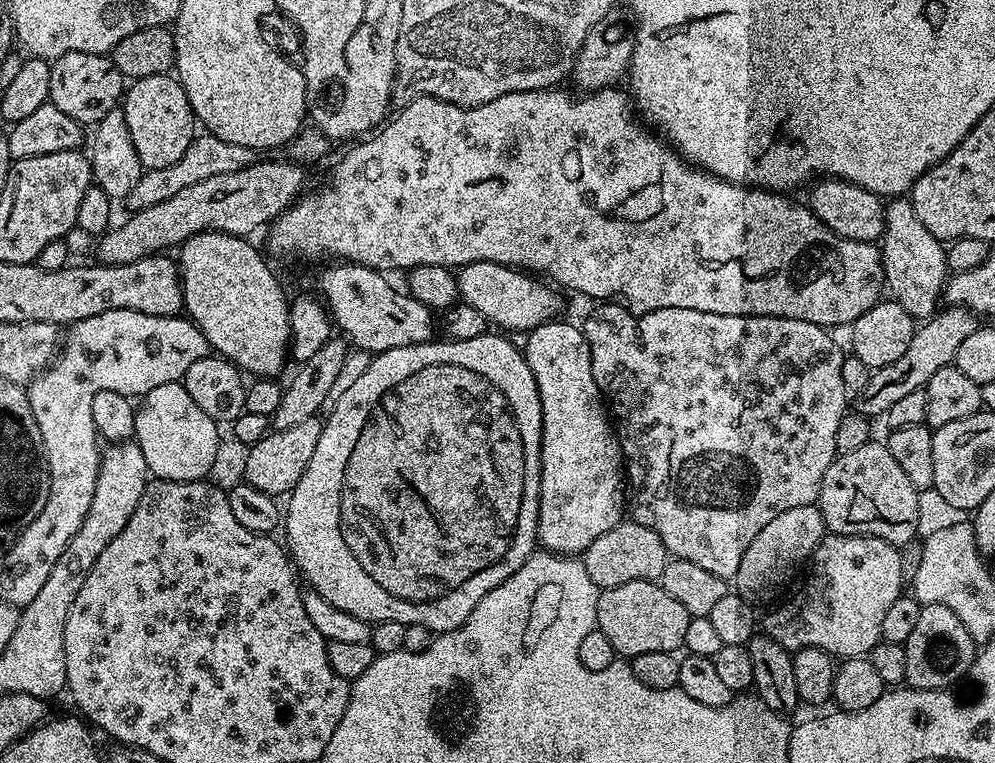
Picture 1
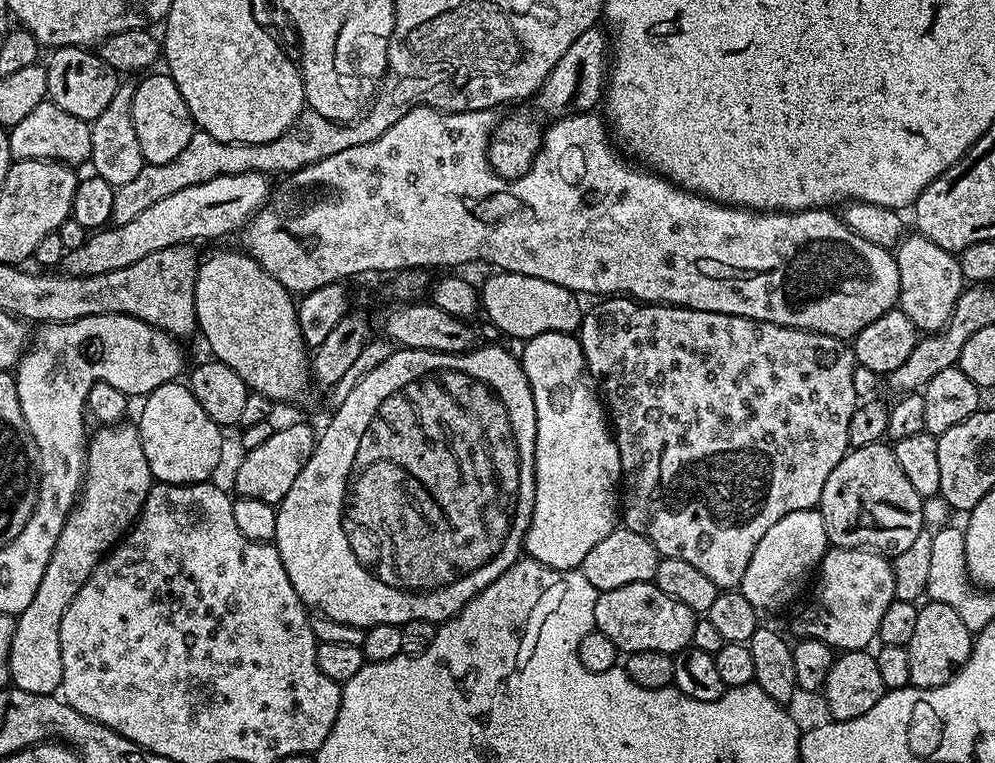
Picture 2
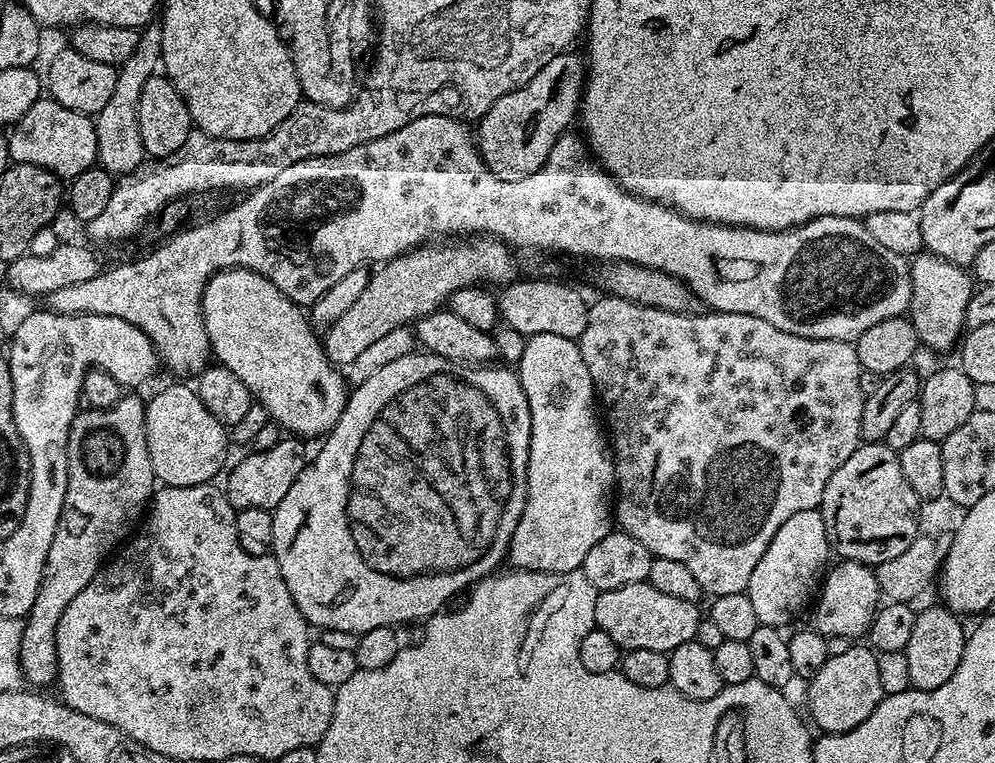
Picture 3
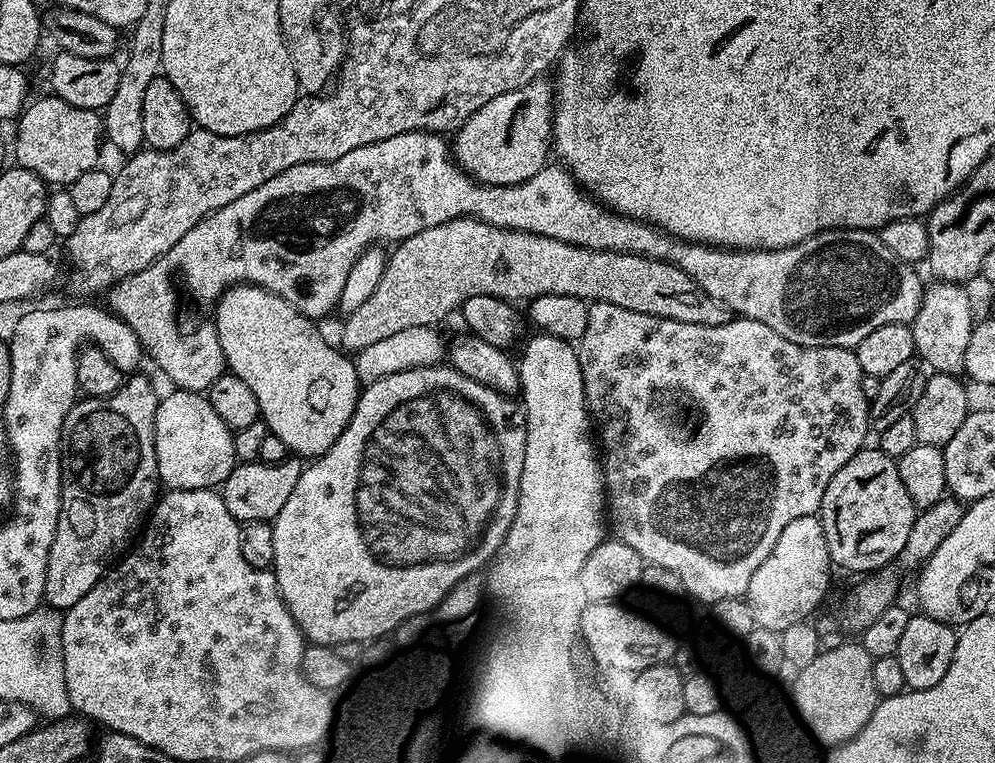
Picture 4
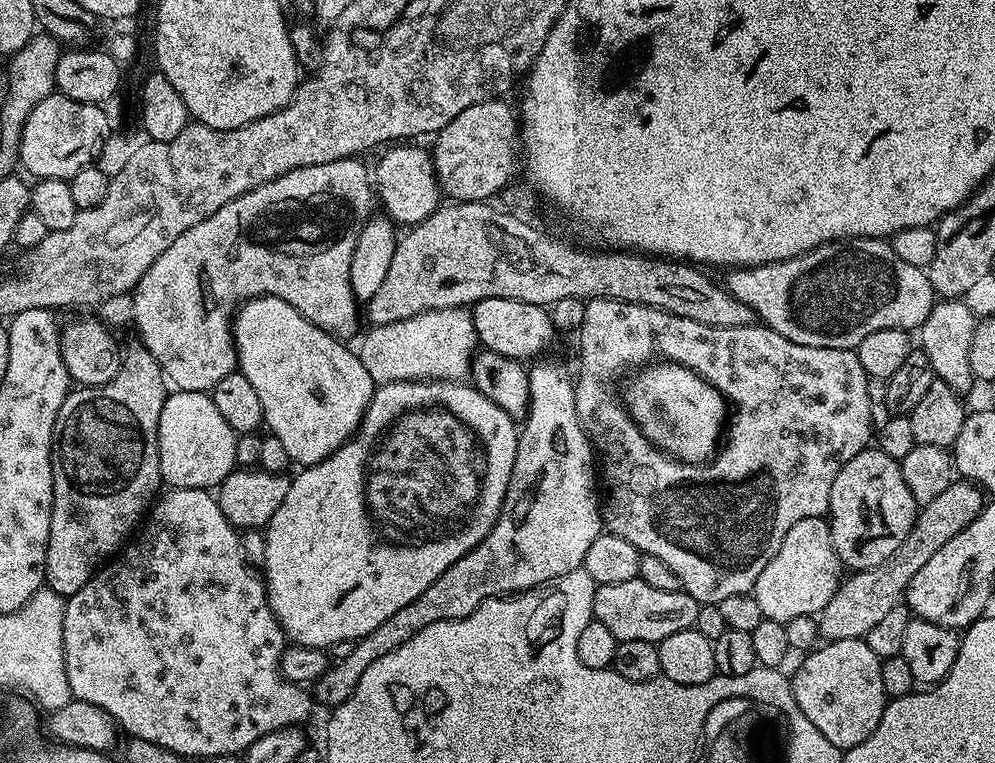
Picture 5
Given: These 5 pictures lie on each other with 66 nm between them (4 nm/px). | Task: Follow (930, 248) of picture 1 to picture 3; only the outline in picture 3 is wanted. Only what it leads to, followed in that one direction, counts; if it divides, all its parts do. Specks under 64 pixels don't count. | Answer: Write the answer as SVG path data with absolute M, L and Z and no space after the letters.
M927 250L921 251L910 267L912 293L907 315L916 331L917 341L936 352L948 352L952 347L953 351L965 331L964 315L974 291L973 277L961 265L950 264Z

